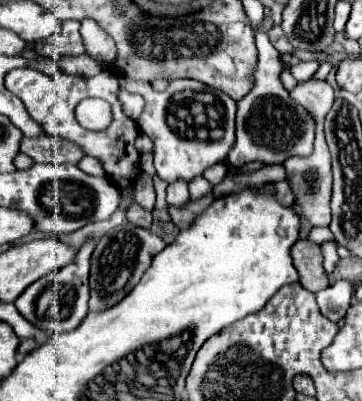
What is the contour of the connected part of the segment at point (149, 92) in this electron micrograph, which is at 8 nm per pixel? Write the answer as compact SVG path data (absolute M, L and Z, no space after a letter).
M118 76L117 80L124 90L142 94L146 99L146 107L138 119L138 125L154 143L154 167L162 181L176 183L178 179L184 179L190 183L194 177L202 175L210 165L226 161L236 137L236 101L230 95L196 79L174 79L164 93L154 91L148 82L133 80L127 76Z

